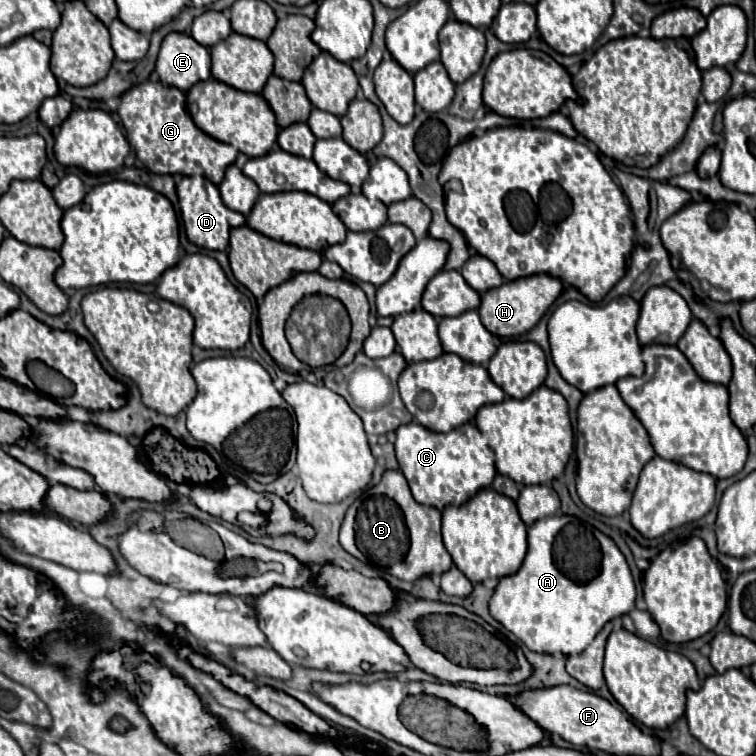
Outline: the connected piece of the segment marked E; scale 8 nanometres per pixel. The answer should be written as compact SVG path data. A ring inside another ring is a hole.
M171 31L161 43L155 71L159 73L161 83L177 87L181 91L187 91L191 85L195 85L199 81L207 81L211 77L211 57L209 57L207 47L199 45L191 35Z

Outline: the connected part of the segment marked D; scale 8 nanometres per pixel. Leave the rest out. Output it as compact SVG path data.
M199 175L181 177L177 183L177 195L179 195L179 209L181 209L185 233L191 243L195 243L203 249L225 251L229 247L229 231L245 225L245 215L225 207L217 185L205 177L199 177Z

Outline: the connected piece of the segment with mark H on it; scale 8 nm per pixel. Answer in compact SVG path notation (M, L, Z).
M547 273L505 281L501 287L489 289L481 295L481 307L479 307L481 323L485 325L487 331L491 331L497 337L507 337L507 339L519 337L537 325L537 321L543 317L543 313L559 297L561 289L563 289L561 279L547 275Z

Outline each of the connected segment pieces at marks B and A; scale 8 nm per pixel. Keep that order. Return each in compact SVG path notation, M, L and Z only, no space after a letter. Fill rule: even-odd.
M387 469L381 481L369 491L363 491L347 509L339 543L353 557L375 567L385 567L391 575L403 581L443 573L453 565L441 537L441 511L437 507L417 503L403 473L393 469Z
M553 515L535 521L527 531L529 549L525 561L521 563L517 573L505 575L499 579L495 593L489 601L491 615L509 629L515 637L519 637L531 651L539 653L581 653L593 635L601 631L601 627L617 617L635 609L635 583L629 571L629 565L615 545L611 537L591 527L589 523L569 517L569 515Z

